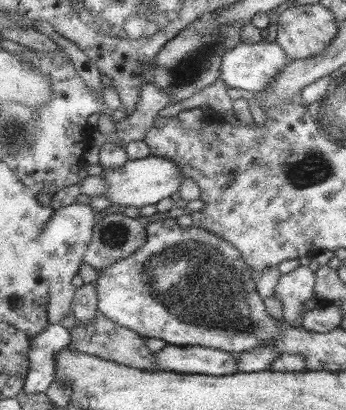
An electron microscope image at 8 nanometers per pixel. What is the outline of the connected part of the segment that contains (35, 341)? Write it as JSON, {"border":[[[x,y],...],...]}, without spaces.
{"border":[[[61,323],[49,324],[41,334],[31,338],[31,364],[22,391],[45,393],[55,379],[55,355],[71,342],[69,329]]]}

